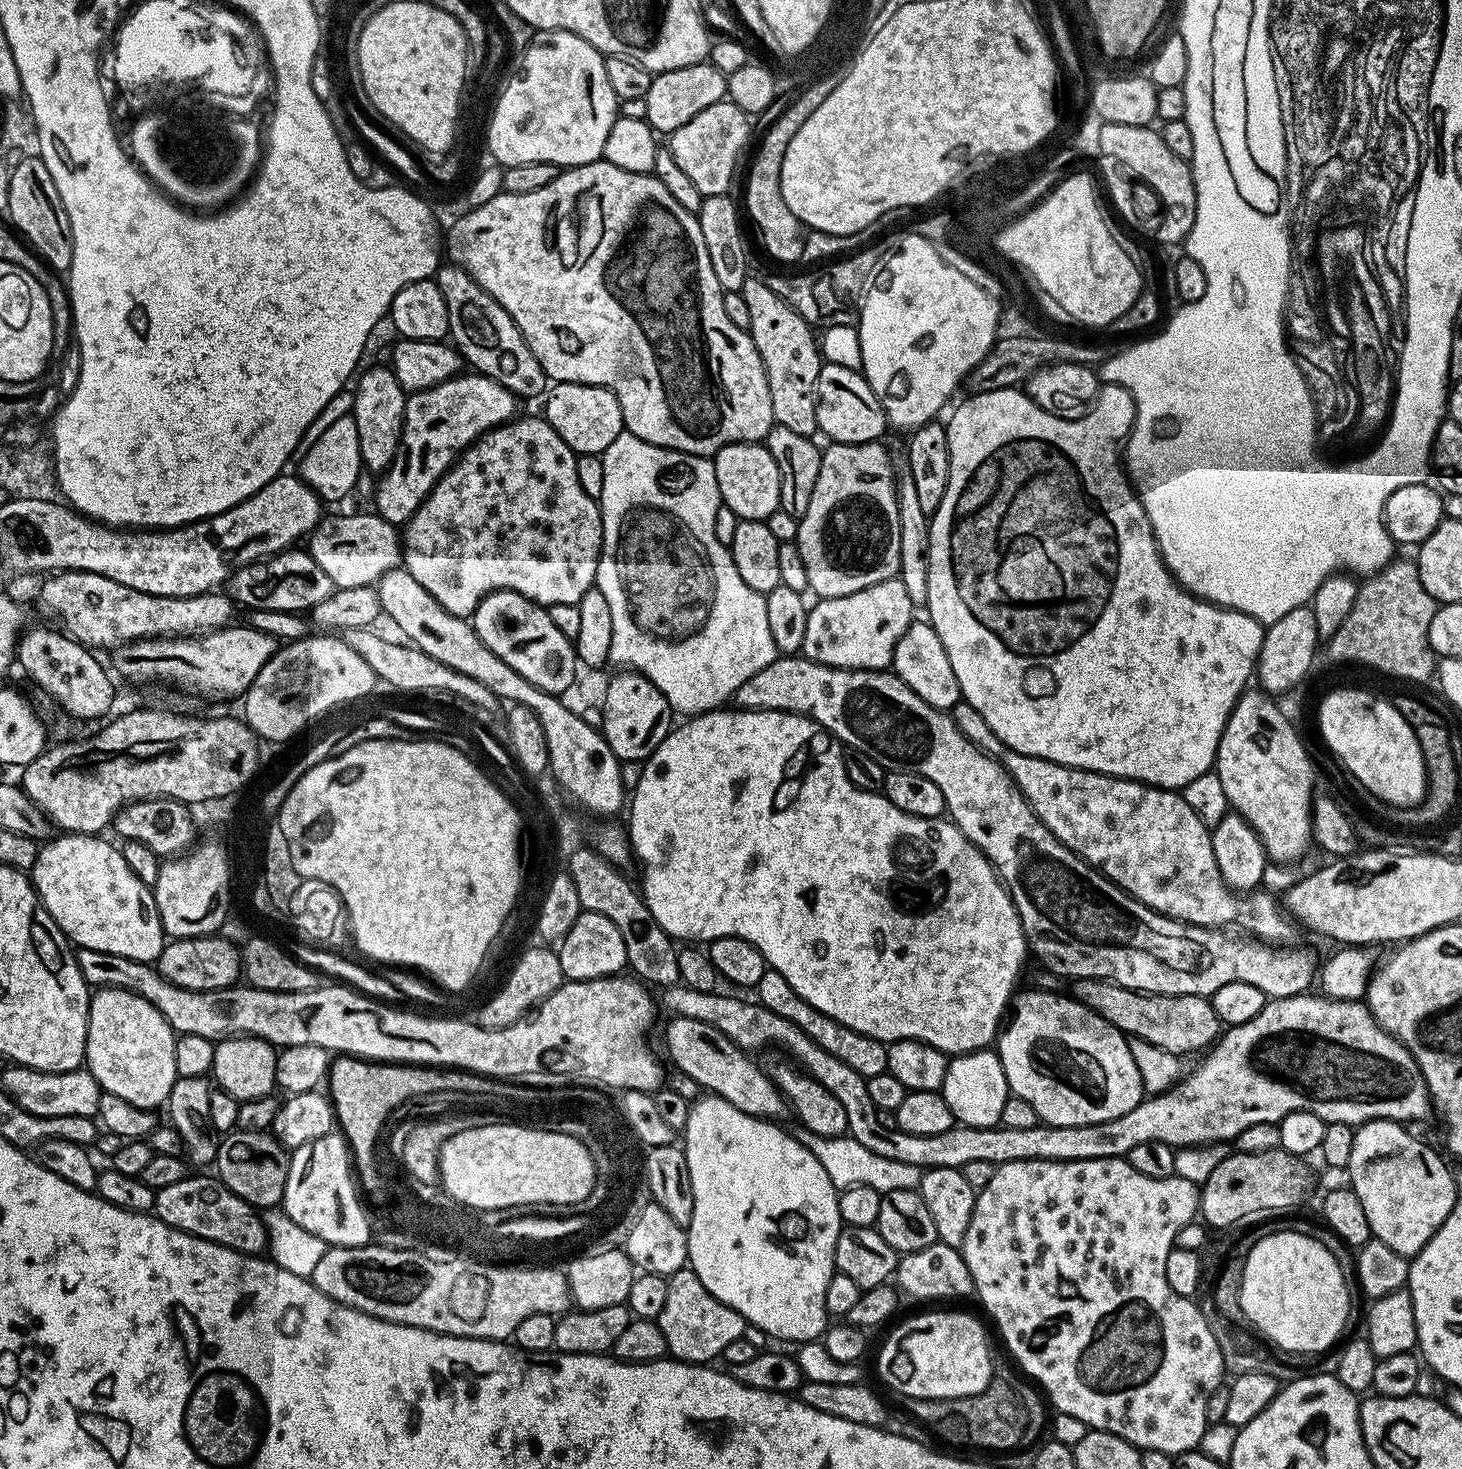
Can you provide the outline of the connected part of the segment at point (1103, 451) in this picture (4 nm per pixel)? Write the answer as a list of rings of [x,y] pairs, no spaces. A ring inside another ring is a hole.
[[[1104,384],[1096,393],[1096,403],[1092,405],[1087,416],[1077,420],[1063,420],[1046,410],[1042,410],[1031,398],[1027,391],[1019,387],[999,388],[989,392],[977,392],[967,397],[952,412],[952,417],[946,420],[948,441],[950,442],[950,482],[946,482],[946,494],[942,494],[942,502],[938,510],[930,517],[928,533],[930,534],[930,550],[928,551],[928,602],[926,611],[927,619],[933,630],[938,634],[946,654],[950,658],[950,666],[958,678],[960,695],[982,718],[986,718],[986,726],[994,730],[997,740],[1001,740],[1008,748],[1013,748],[1018,754],[1037,756],[1043,760],[1049,760],[1055,764],[1065,764],[1068,768],[1081,768],[1087,772],[1101,772],[1107,776],[1120,776],[1124,780],[1138,780],[1154,788],[1167,788],[1169,790],[1182,790],[1198,774],[1206,774],[1213,771],[1216,763],[1216,751],[1220,745],[1220,739],[1224,733],[1224,727],[1228,721],[1228,715],[1236,704],[1236,699],[1249,687],[1248,679],[1253,679],[1258,668],[1262,642],[1264,641],[1265,625],[1259,624],[1254,618],[1250,618],[1241,612],[1233,612],[1231,608],[1219,604],[1210,604],[1206,600],[1200,600],[1193,592],[1187,592],[1172,576],[1164,560],[1160,557],[1160,547],[1156,545],[1156,535],[1152,529],[1150,518],[1142,506],[1135,487],[1122,463],[1122,452],[1116,449],[1116,440],[1127,441],[1132,425],[1136,422],[1136,400],[1120,384]]]

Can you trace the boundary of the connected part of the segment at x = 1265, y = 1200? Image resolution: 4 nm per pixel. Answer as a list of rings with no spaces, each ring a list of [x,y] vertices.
[[[1278,1147],[1269,1152],[1238,1152],[1225,1155],[1200,1188],[1200,1211],[1203,1223],[1209,1229],[1228,1228],[1255,1212],[1271,1208],[1292,1210],[1308,1196],[1312,1188],[1313,1169],[1301,1157]]]

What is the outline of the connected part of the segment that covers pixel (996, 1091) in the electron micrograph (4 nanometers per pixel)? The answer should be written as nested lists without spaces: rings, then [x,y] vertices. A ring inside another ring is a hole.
[[[992,1050],[953,1055],[948,1061],[942,1091],[953,1117],[969,1128],[997,1127],[1002,1118],[1002,1106],[1006,1106],[1010,1095],[1002,1062],[999,1055]]]

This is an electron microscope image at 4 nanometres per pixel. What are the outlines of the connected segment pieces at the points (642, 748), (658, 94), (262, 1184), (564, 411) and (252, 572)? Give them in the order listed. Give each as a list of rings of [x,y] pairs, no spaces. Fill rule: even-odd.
[[[620,670],[608,681],[602,707],[604,741],[621,762],[643,762],[658,750],[658,746],[674,727],[674,713],[670,702],[641,672]]]
[[[711,62],[682,66],[678,70],[669,72],[658,72],[653,75],[650,90],[644,95],[646,102],[644,119],[648,121],[652,131],[657,134],[679,133],[691,120],[698,118],[702,110],[721,103],[729,92],[729,77],[721,73],[719,68]]]
[[[233,1130],[219,1141],[214,1161],[214,1172],[231,1192],[238,1194],[238,1198],[242,1198],[246,1203],[251,1204],[253,1208],[257,1210],[272,1210],[283,1201],[284,1191],[286,1190],[286,1178],[288,1177],[289,1159],[289,1149],[280,1145],[275,1136],[268,1132]]]
[[[556,382],[551,385],[544,402],[543,419],[559,434],[562,442],[566,442],[566,446],[570,446],[577,454],[603,454],[610,442],[614,442],[614,438],[625,431],[622,406],[616,395],[605,388],[574,382]]]
[[[293,546],[286,552],[279,552],[265,560],[256,560],[253,564],[242,566],[226,582],[226,594],[239,607],[241,604],[244,610],[307,613],[318,602],[330,598],[337,586],[330,582],[330,577],[323,572],[322,566],[318,566],[318,562],[314,562],[307,550],[300,549],[299,552],[298,549],[299,547]]]

